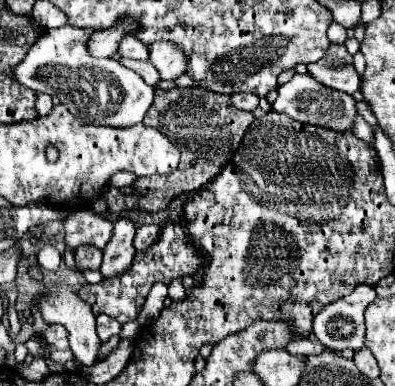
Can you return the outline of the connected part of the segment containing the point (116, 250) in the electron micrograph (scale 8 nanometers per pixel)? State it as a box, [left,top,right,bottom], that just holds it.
[101,219,135,279]

